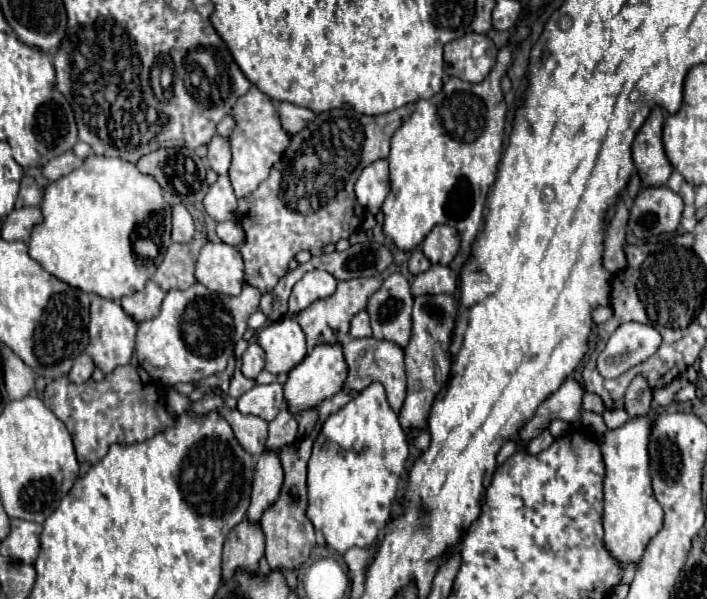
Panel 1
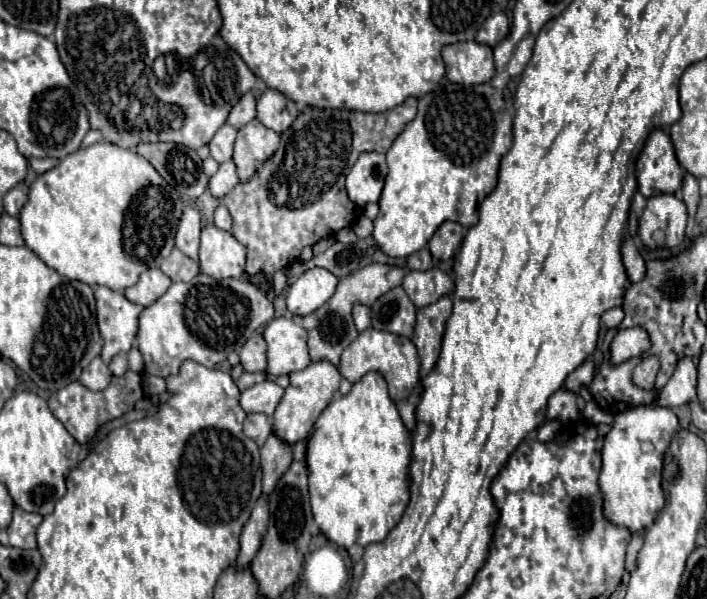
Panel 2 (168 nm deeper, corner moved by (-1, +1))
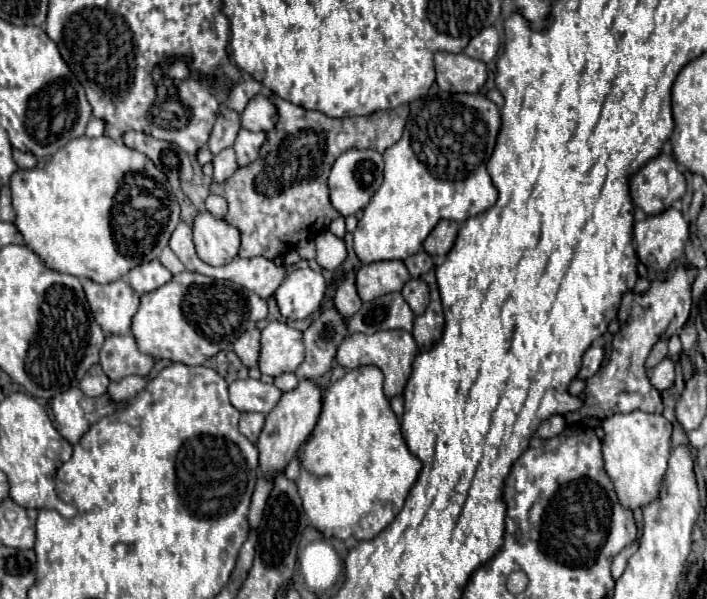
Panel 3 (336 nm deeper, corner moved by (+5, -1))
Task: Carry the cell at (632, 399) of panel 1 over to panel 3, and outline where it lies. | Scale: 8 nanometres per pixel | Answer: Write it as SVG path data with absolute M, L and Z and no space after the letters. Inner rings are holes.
M660 339L660 341L652 347L652 351L650 351L648 359L646 359L646 371L654 369L654 367L666 357L666 353L668 353L668 341L666 341L666 339Z

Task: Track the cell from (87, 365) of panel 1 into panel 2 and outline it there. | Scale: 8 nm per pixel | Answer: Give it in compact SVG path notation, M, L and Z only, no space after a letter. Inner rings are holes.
M96 357L96 359L84 369L84 373L82 373L82 377L80 377L80 383L82 383L84 387L92 389L92 391L104 391L104 389L108 387L110 379L112 379L112 373L110 373L108 365L106 365L100 357Z

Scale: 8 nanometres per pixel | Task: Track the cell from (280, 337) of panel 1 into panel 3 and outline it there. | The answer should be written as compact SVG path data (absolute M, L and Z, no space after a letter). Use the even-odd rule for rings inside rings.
M270 321L264 327L264 351L260 351L260 371L264 375L272 375L278 377L282 373L294 373L300 363L304 361L304 343L302 343L302 333L282 321Z

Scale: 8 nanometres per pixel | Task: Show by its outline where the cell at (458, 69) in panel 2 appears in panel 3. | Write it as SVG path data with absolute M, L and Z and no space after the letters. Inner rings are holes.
M438 51L434 55L436 83L442 91L450 93L476 93L488 77L484 61L472 59L466 53Z

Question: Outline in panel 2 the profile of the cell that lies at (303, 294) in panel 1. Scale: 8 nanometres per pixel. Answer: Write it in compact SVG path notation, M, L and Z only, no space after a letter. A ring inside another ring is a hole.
M320 267L306 269L290 287L286 295L288 311L292 315L308 315L316 311L320 305L324 305L336 291L338 279Z

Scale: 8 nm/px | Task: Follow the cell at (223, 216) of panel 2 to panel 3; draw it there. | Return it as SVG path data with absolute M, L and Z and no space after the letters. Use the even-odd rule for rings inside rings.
M210 195L206 199L206 211L210 211L216 219L224 219L224 215L226 215L226 201L222 197L218 197L218 195Z

